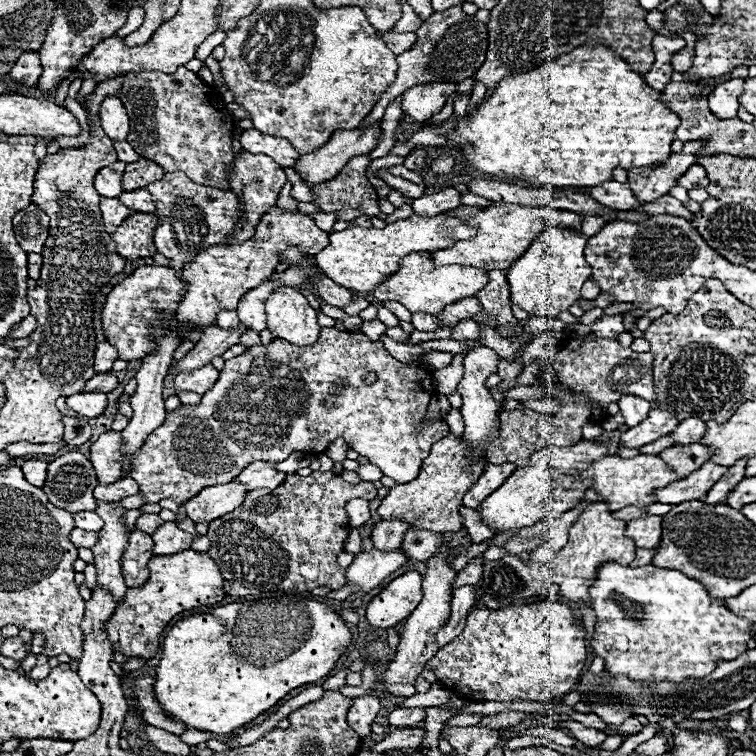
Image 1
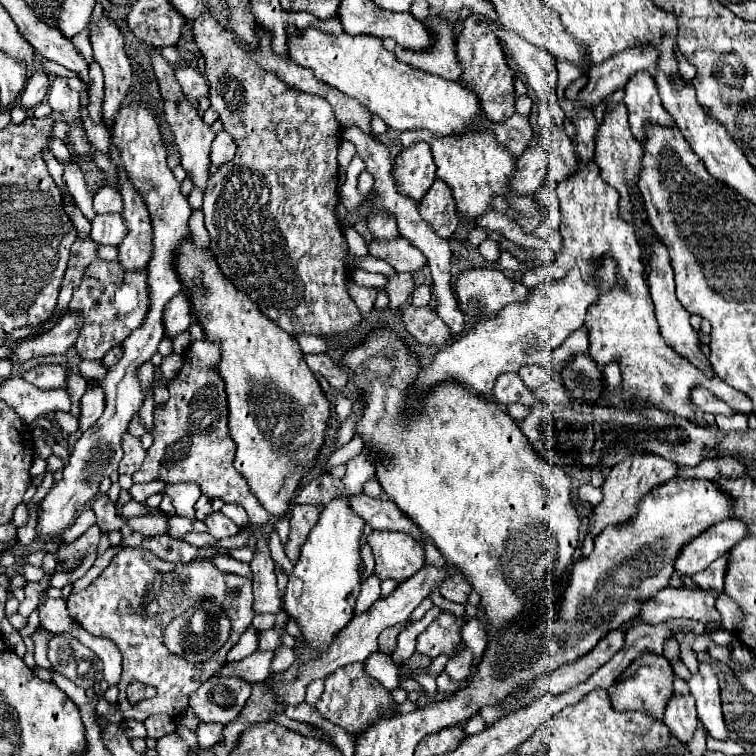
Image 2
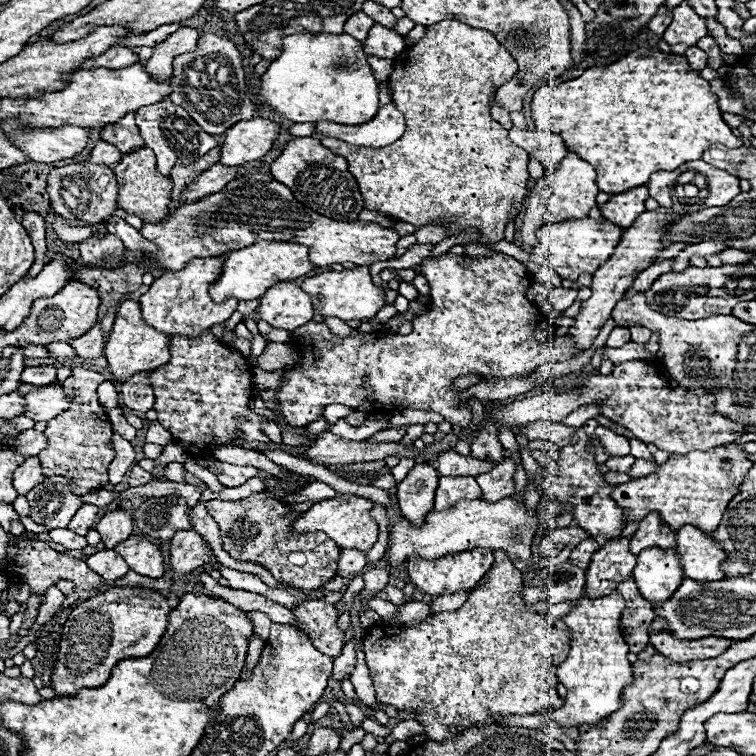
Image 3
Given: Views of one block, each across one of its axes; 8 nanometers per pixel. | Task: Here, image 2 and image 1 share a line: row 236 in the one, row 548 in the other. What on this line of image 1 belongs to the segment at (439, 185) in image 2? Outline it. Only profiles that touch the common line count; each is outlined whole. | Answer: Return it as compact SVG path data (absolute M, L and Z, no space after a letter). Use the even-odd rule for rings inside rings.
M442 546L442 554L438 558L432 558L426 562L428 570L422 578L422 588L424 588L424 598L416 606L416 610L406 618L404 632L400 636L400 644L396 648L396 656L388 662L386 672L384 672L384 688L390 696L394 698L410 698L414 695L414 680L420 676L420 670L426 666L426 662L436 654L434 646L434 634L446 624L446 618L450 614L450 584L454 582L456 574L448 566L448 546Z

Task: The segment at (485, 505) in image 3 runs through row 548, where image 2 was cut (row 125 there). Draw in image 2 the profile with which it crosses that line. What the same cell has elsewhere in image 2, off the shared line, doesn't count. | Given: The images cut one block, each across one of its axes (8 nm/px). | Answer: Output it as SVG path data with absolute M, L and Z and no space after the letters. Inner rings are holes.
M310 26L288 38L288 52L292 62L310 68L318 80L338 88L350 98L356 98L394 130L404 132L424 128L434 136L458 136L474 124L474 118L480 116L480 102L472 90L398 62L376 36L332 36ZM518 112L512 114L504 124L494 124L488 120L486 120L486 124L496 134L496 140L502 146L506 146L506 150L514 156L520 156L532 138L532 128L530 128L528 116L522 116Z

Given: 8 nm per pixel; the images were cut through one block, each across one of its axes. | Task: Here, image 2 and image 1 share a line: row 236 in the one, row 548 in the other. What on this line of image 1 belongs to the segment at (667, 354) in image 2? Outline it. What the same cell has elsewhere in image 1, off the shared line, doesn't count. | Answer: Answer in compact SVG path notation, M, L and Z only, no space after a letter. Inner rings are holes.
M594 502L594 504L586 506L586 510L578 516L578 520L568 530L568 536L570 536L568 544L556 554L556 558L552 562L542 566L542 574L550 582L560 586L560 594L570 604L576 606L580 600L584 600L590 606L588 586L590 586L598 566L602 566L608 560L618 562L618 564L630 564L634 560L636 544L632 538L628 538L624 534L624 530L626 530L626 522L614 518L604 502Z

